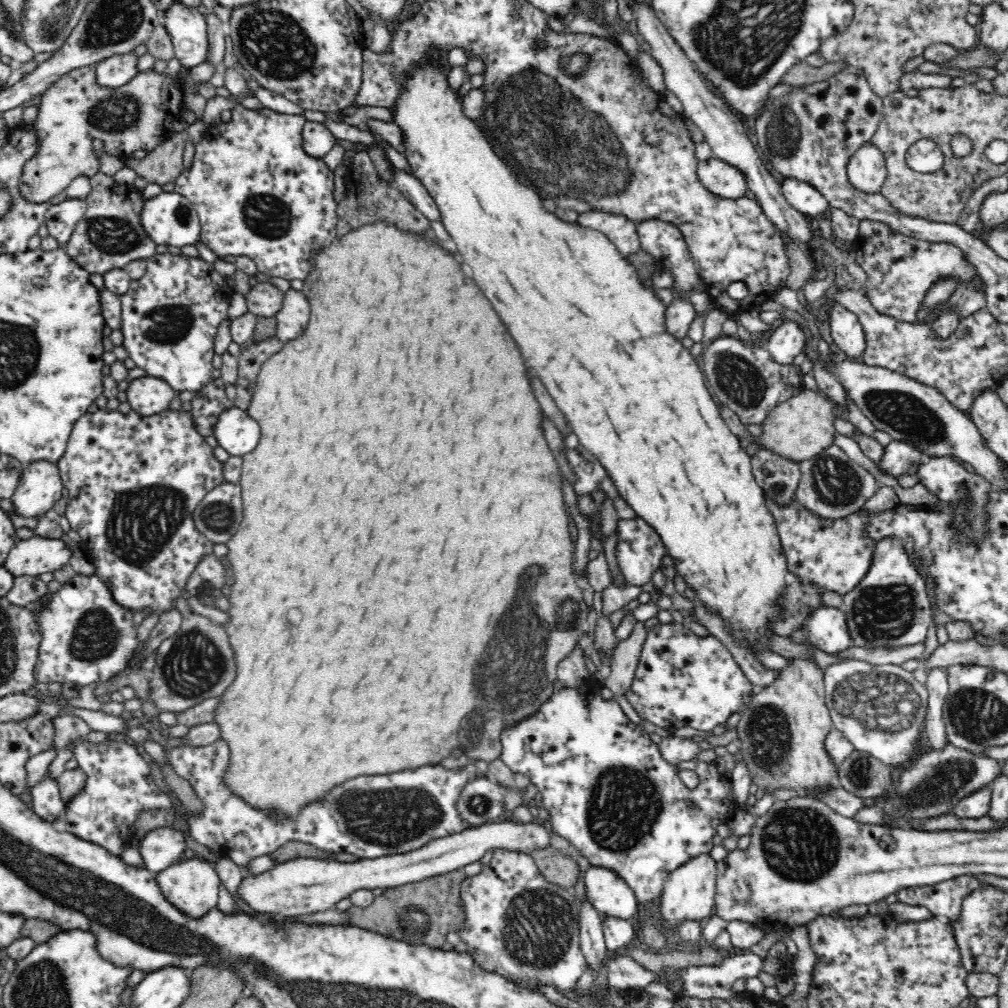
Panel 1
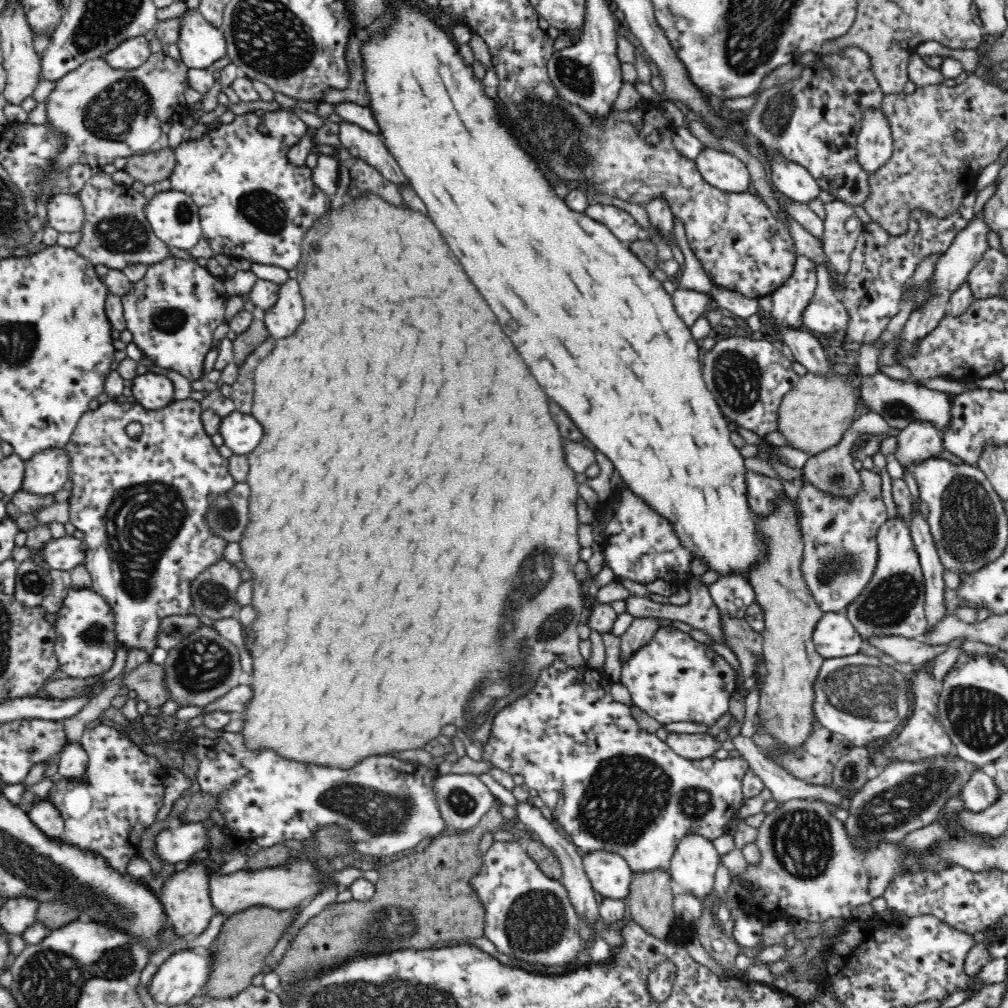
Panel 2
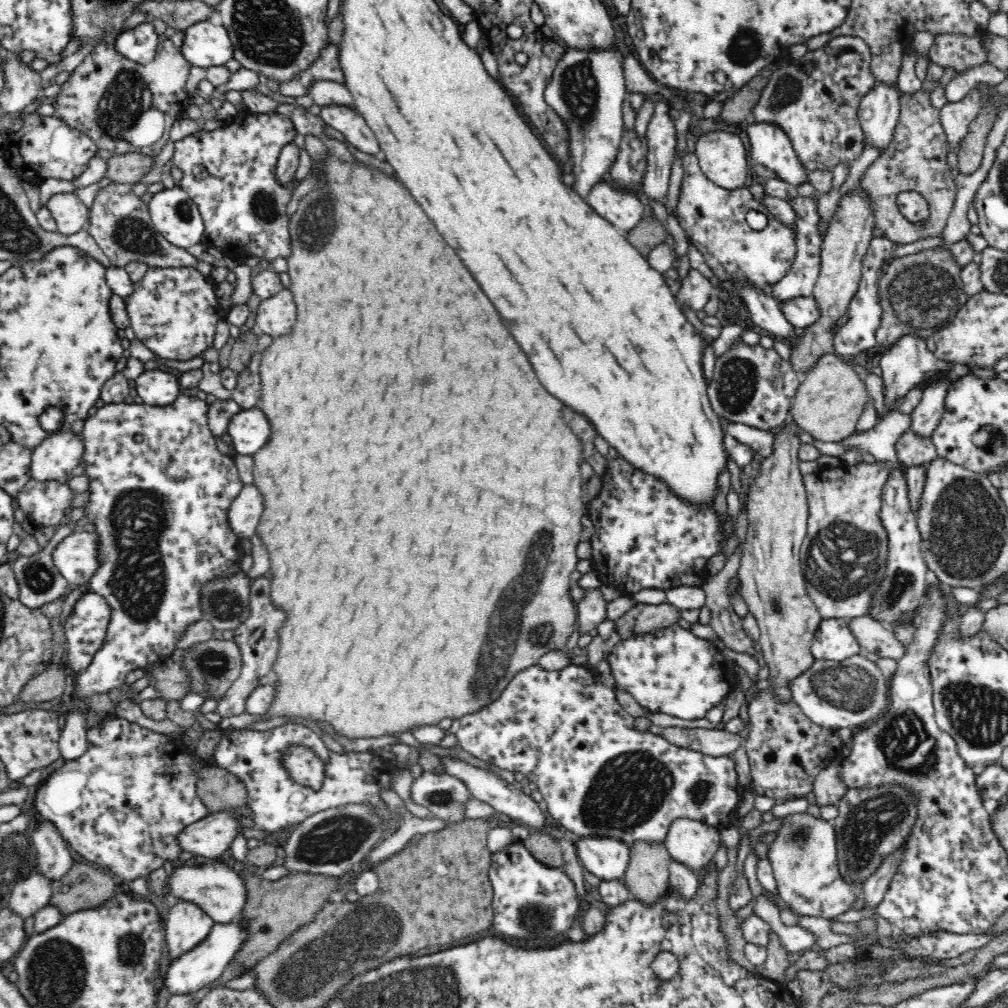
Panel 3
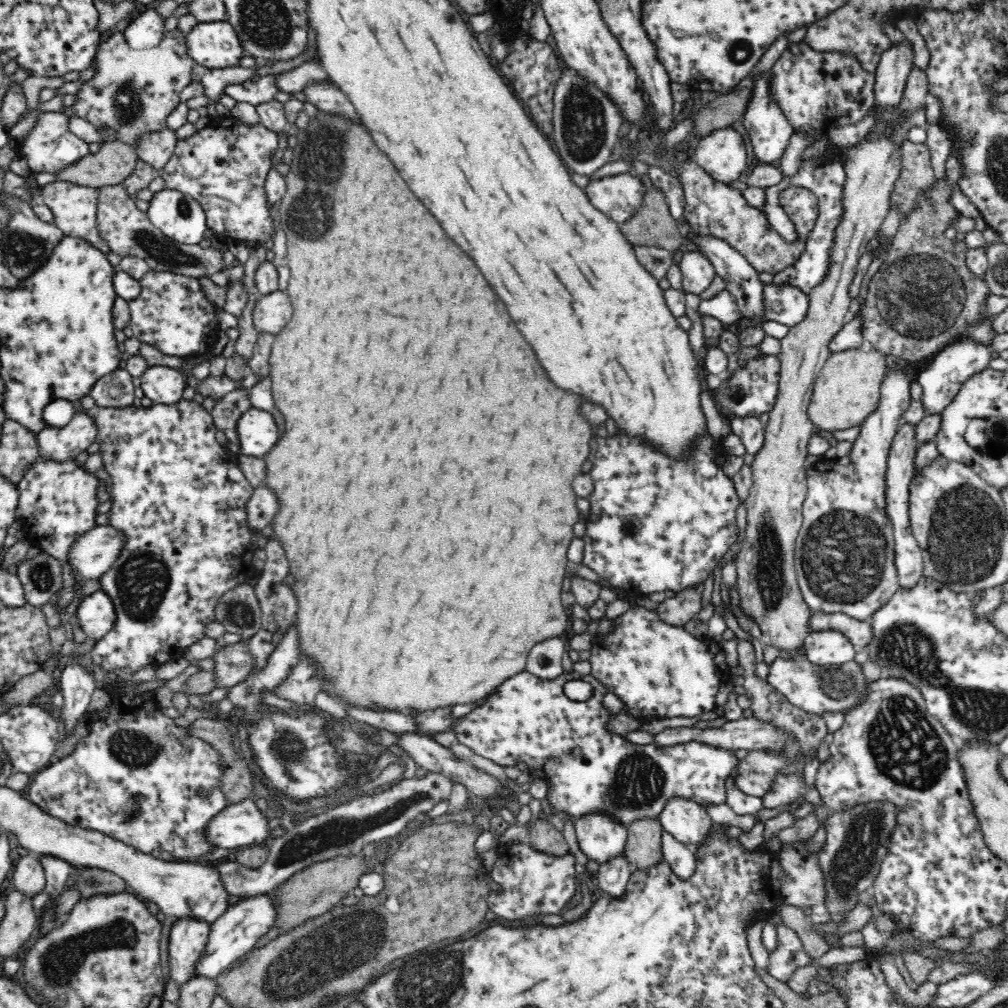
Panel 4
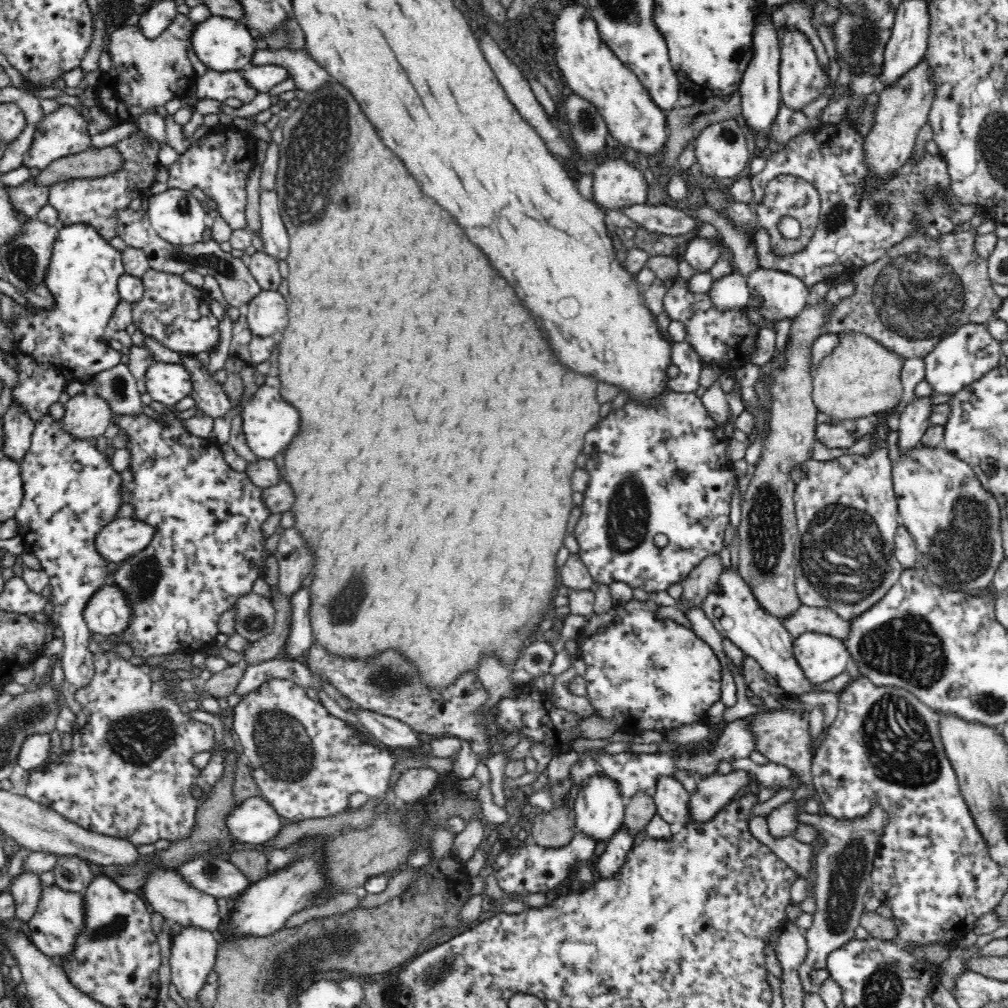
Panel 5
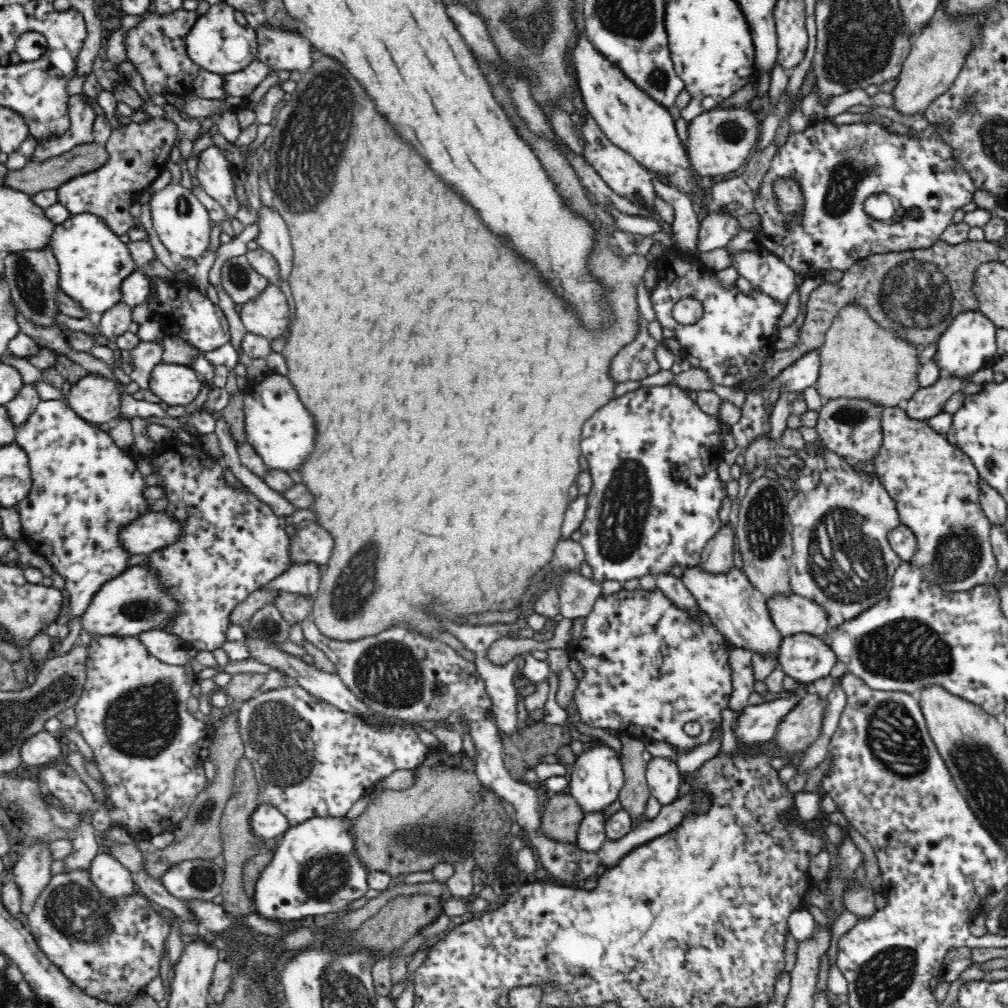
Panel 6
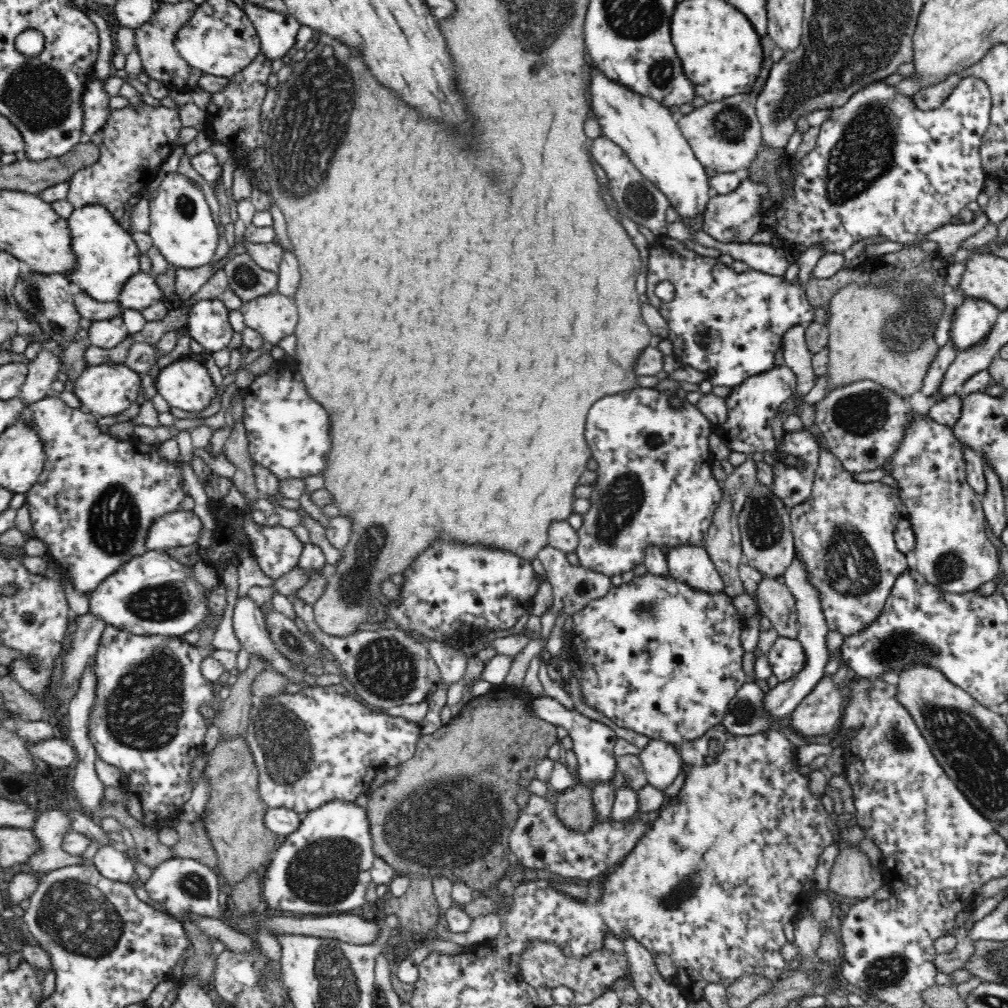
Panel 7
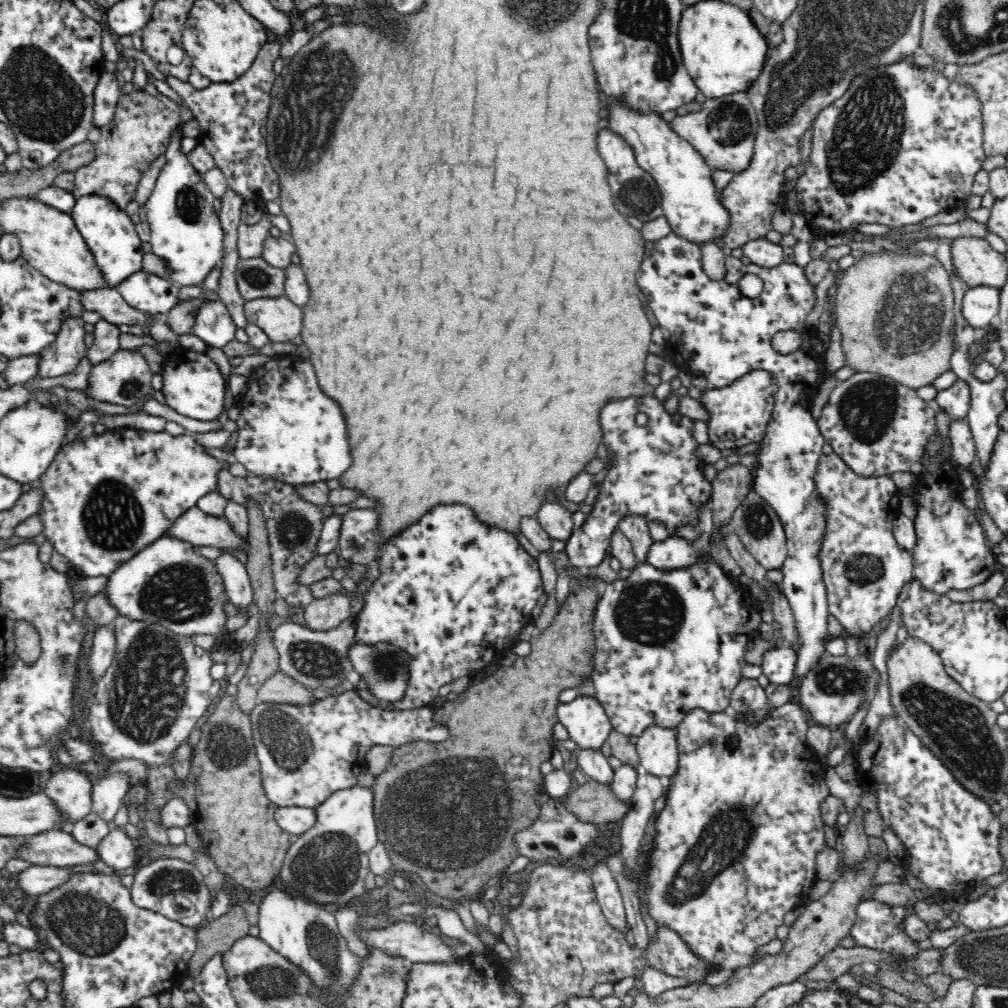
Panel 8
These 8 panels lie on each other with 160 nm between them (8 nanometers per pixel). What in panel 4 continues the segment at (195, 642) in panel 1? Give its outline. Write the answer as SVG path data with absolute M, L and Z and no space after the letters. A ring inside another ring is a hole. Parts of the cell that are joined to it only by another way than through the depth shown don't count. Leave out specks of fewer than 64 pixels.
M242 640L222 646L216 650L212 659L214 665L210 673L214 675L215 688L218 689L230 689L244 682L254 666L254 655Z

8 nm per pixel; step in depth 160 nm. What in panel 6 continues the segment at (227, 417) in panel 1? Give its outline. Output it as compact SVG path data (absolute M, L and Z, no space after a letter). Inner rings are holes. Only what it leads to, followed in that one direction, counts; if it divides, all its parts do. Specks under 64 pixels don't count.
M270 372L262 382L244 394L245 435L247 444L262 458L269 468L285 471L297 470L302 460L314 450L316 426L304 404L298 400L296 389L286 375Z

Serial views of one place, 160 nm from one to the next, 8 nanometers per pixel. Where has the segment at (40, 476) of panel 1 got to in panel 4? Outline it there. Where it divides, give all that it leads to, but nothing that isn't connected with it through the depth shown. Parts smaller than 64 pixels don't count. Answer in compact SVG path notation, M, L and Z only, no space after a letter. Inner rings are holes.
M76 414L64 428L44 428L37 435L42 460L63 463L75 460L97 442L97 429L93 418Z

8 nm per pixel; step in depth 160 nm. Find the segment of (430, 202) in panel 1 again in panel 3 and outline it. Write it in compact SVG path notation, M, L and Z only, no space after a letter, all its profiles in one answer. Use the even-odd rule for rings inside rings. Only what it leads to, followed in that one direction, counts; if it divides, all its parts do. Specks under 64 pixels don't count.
M346 106L322 107L320 118L343 134L344 140L356 150L384 160L383 150L366 119Z

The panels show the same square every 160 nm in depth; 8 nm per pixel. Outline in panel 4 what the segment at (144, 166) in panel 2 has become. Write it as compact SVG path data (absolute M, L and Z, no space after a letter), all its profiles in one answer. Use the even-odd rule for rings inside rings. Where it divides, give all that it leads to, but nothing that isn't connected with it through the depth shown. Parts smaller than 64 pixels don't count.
M105 141L95 154L86 155L80 162L57 172L60 181L81 187L120 185L136 168L137 150L120 141Z

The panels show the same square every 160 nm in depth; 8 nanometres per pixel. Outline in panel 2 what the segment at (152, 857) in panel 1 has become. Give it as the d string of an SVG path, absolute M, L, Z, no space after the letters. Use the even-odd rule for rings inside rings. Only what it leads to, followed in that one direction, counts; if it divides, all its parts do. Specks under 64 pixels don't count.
M201 822L181 823L177 828L161 830L155 836L153 851L161 864L176 865L204 850L206 844L209 844L208 836Z

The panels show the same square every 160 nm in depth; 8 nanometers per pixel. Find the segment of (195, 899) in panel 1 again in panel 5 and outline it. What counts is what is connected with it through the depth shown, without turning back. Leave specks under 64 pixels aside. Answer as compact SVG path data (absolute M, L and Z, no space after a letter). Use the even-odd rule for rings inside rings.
M184 927L177 936L172 938L170 948L170 969L172 971L171 984L175 996L180 1002L184 998L186 998L186 1000L194 1000L194 998L196 998L198 992L200 992L202 986L204 986L207 976L213 972L217 960L218 947L219 944L214 932L195 927Z

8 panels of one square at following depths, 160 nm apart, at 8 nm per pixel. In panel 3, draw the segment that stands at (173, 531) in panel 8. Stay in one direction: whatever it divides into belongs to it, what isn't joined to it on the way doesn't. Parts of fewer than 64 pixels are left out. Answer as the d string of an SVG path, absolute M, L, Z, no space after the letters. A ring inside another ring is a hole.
M78 530L58 543L51 558L62 576L70 586L88 582L99 562L96 533Z

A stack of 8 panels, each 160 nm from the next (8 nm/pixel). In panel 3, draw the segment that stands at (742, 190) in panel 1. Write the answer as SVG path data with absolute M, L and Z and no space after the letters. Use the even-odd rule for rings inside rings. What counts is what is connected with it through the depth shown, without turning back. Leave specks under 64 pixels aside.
M723 130L709 132L707 135L702 135L695 140L695 149L692 154L696 155L699 167L702 173L706 175L706 178L715 182L719 187L728 190L744 187L751 163L748 163L746 146L744 146L744 142L738 135Z

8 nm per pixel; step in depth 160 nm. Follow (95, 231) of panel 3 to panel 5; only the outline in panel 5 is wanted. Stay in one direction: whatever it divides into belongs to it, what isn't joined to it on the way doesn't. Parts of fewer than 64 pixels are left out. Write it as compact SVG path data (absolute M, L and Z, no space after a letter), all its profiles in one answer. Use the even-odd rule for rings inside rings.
M126 207L117 210L116 236L122 238L126 247L144 251L151 269L178 275L194 270L204 277L213 276L221 286L224 300L228 306L240 308L247 305L261 291L260 285L252 277L242 259L234 258L230 253L222 251L214 239L190 245L170 244L158 236L150 223L148 212L144 209L132 210Z

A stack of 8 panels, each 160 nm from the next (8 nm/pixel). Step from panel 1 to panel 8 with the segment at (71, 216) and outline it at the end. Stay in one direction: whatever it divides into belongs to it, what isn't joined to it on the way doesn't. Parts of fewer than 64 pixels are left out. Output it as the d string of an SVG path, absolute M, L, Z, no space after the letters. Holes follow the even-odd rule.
M133 91L121 95L114 118L99 130L101 135L95 146L95 159L75 172L71 193L76 197L102 195L124 210L135 198L138 183L148 167L165 154L170 136L181 127L180 106L160 93L151 96L146 91Z

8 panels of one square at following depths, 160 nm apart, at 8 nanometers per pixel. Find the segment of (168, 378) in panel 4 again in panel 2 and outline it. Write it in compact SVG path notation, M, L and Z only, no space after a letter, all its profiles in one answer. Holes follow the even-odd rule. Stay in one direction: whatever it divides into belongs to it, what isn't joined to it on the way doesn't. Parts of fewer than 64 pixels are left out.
M145 373L133 379L131 386L135 402L150 410L164 408L174 401L174 385L166 375Z

